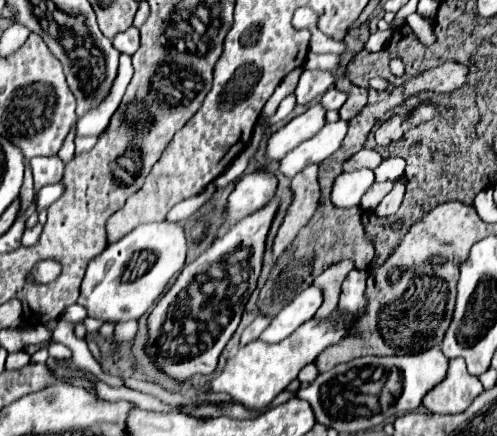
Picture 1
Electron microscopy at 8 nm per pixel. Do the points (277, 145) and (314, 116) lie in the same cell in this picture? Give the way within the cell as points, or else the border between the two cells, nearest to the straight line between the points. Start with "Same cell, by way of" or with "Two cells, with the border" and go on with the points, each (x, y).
Same cell, by way of (297, 134)

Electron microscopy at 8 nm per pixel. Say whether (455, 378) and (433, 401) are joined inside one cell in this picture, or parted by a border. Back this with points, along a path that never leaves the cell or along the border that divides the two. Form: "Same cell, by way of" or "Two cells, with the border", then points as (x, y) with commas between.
Same cell, by way of (444, 390)

